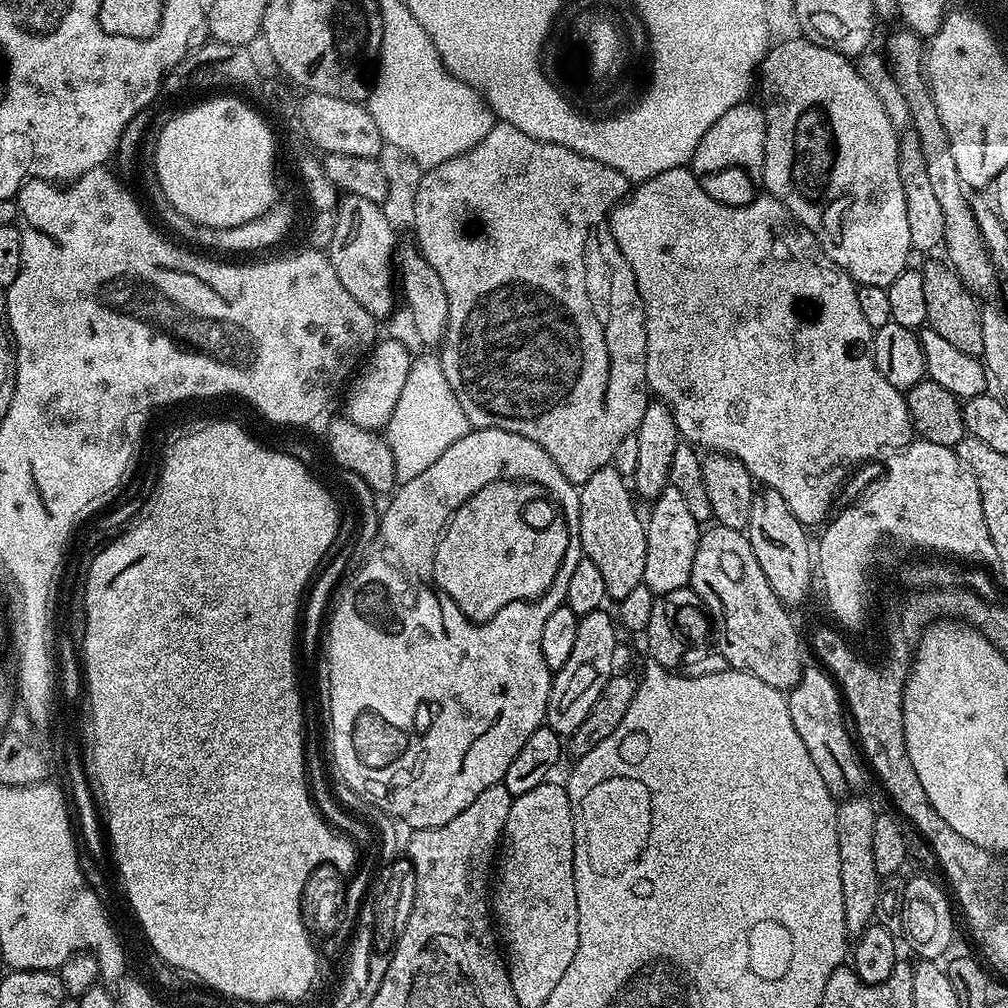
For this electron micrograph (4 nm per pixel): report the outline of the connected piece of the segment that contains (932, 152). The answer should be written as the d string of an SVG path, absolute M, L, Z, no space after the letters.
M897 27L897 32L888 36L886 59L898 82L898 90L906 98L906 106L910 106L910 128L918 134L918 142L922 145L922 154L926 161L926 171L932 187L932 193L938 197L942 206L942 215L946 222L946 234L942 245L943 255L947 263L958 274L958 278L973 294L992 292L996 288L998 270L988 257L986 242L982 242L982 234L978 230L978 222L974 218L972 200L966 191L966 185L958 174L958 165L954 163L954 154L950 154L950 136L946 134L946 126L942 126L942 117L938 114L938 106L934 106L932 87L928 85L926 75L926 48L921 37L915 36L907 28Z

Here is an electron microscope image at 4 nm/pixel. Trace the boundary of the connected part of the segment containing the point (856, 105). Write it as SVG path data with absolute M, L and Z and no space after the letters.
M807 38L773 43L764 55L758 69L758 92L764 95L762 107L766 118L766 162L764 163L763 187L767 195L779 200L792 213L797 224L808 229L816 236L820 248L838 267L857 285L882 286L887 288L898 274L909 267L908 256L913 255L910 242L910 222L906 222L906 194L902 194L902 178L898 178L898 146L900 137L898 129L886 118L886 110L882 110L882 102L878 102L878 94L862 82L862 74L858 74L855 63L849 57L838 54L826 46L818 46Z

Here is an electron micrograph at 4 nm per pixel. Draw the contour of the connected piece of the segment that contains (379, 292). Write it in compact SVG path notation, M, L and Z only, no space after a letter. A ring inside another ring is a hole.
M356 200L353 205L353 208L344 216L344 229L337 228L337 226L331 229L331 240L326 249L326 255L338 274L338 282L342 282L342 286L346 286L347 292L354 294L358 306L366 309L371 316L387 318L394 311L396 298L398 300L397 293L396 296L392 293L392 286L394 290L394 253L398 248L398 239L396 240L398 232L386 220L381 205L365 200Z

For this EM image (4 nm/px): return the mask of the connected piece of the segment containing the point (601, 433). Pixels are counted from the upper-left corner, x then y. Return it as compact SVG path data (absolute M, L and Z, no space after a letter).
M496 122L490 134L486 134L478 146L427 169L415 195L414 220L410 227L412 232L416 231L414 243L426 262L434 266L438 278L442 278L446 302L450 302L450 322L446 326L444 342L438 348L440 365L471 427L510 430L538 442L538 446L542 446L542 450L546 450L546 454L558 462L558 470L577 486L584 484L594 470L611 465L618 442L636 435L636 428L642 422L642 414L646 414L646 406L650 402L646 378L644 303L638 294L634 270L630 270L630 262L626 262L608 228L608 215L629 192L630 181L626 174L614 170L614 166L602 166L602 162L594 158L566 150L566 146L530 138L530 134L522 134L518 126Z

